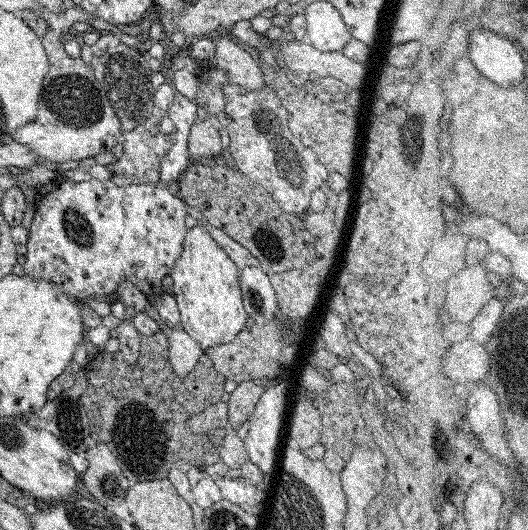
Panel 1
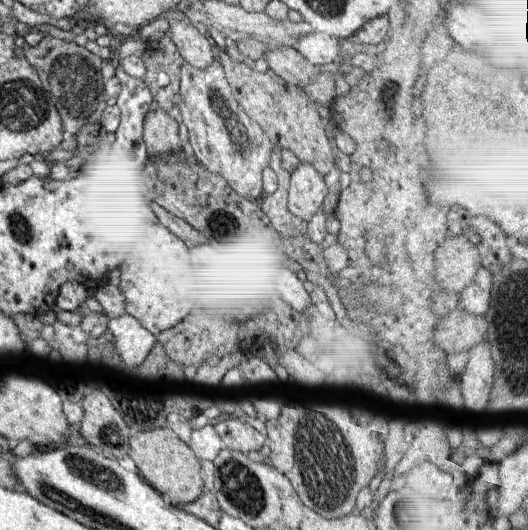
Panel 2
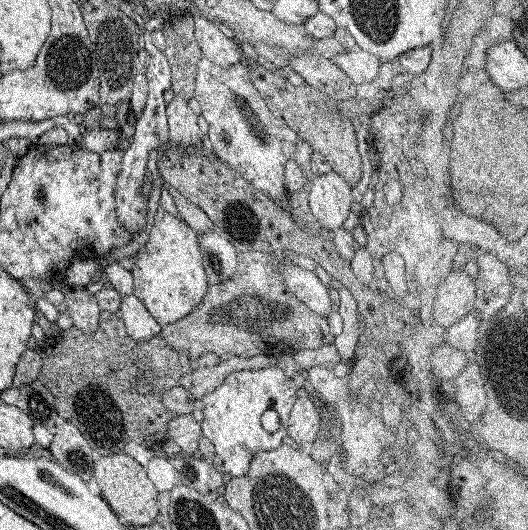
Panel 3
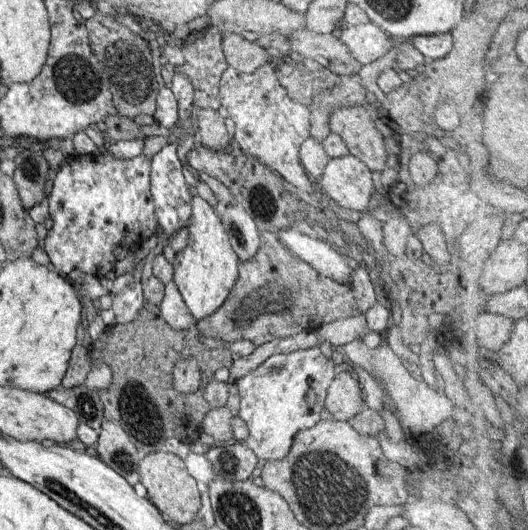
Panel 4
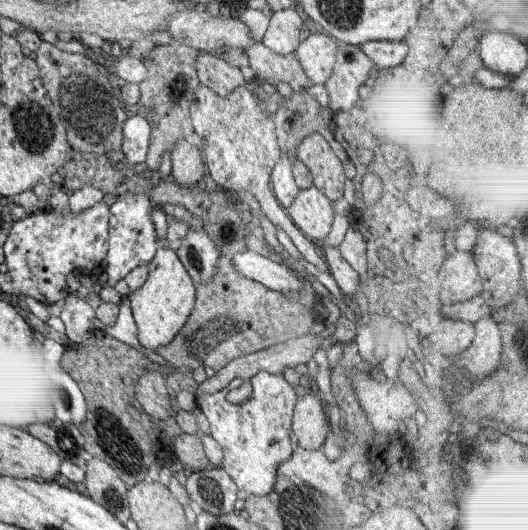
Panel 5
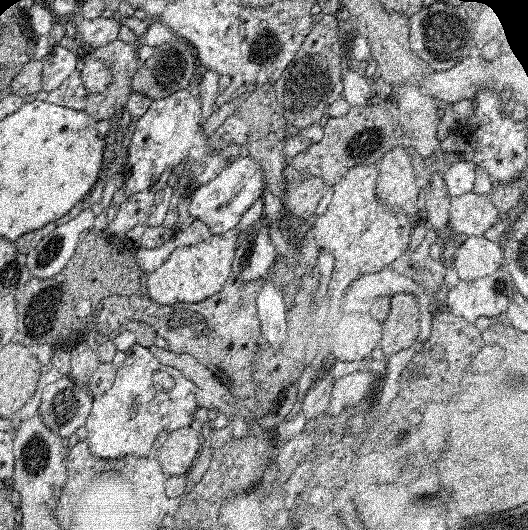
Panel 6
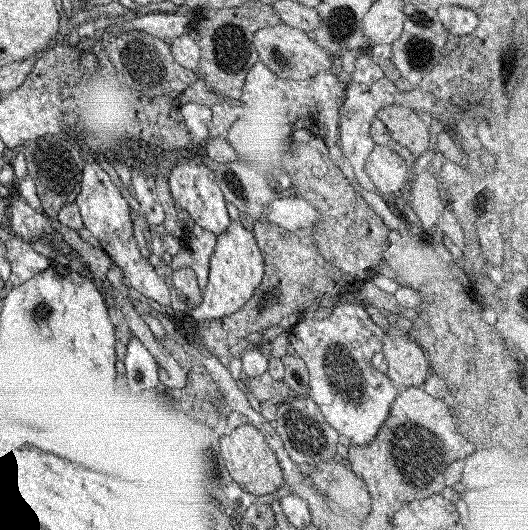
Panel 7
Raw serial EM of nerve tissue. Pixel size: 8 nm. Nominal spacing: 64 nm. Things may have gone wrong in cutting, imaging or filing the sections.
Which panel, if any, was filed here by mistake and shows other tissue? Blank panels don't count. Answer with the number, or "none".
none

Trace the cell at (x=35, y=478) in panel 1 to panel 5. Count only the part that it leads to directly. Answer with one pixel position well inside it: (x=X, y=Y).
(x=12, y=452)

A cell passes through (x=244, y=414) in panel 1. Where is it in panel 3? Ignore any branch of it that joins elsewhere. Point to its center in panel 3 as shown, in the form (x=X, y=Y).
(x=205, y=380)

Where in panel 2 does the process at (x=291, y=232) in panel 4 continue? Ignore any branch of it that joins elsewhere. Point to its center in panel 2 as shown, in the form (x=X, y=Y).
(x=285, y=281)

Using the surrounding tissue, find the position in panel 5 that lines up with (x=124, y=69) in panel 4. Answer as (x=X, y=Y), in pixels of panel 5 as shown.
(x=84, y=102)

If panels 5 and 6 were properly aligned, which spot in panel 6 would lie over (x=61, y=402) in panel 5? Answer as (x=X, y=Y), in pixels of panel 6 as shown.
(x=45, y=252)

